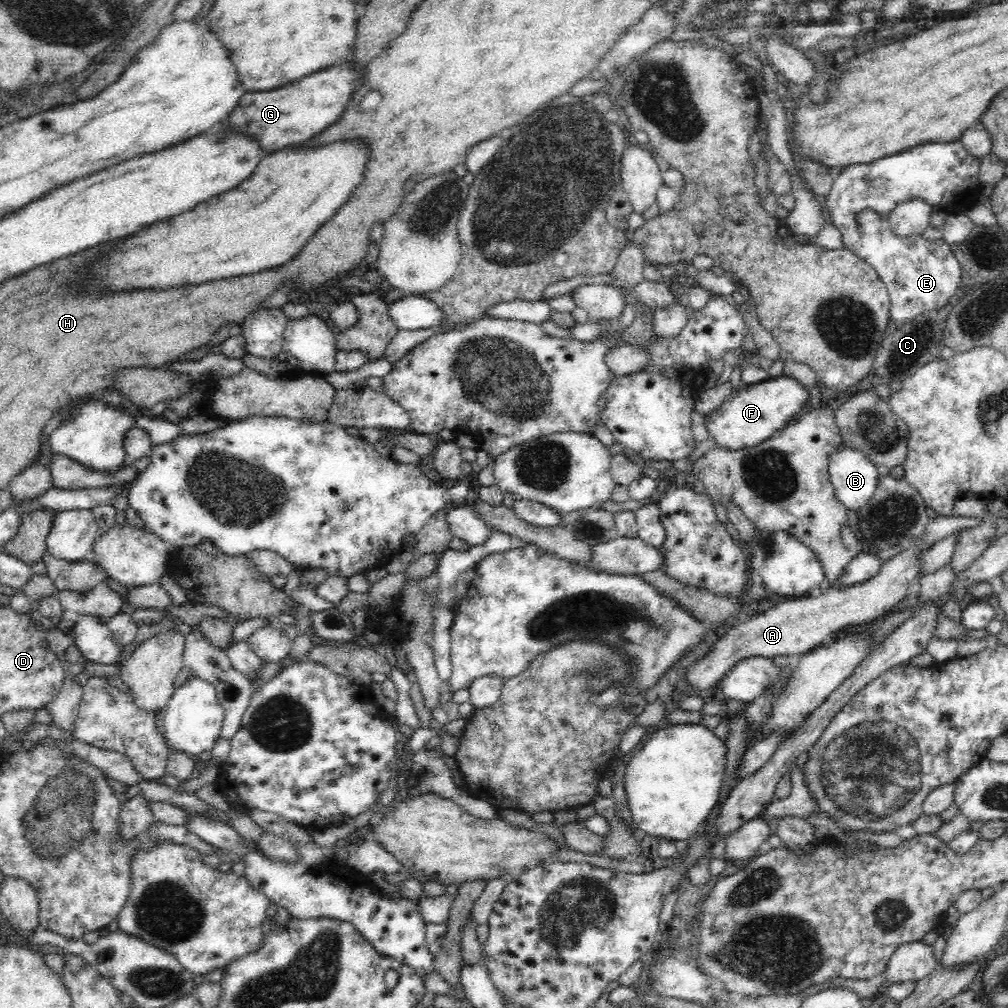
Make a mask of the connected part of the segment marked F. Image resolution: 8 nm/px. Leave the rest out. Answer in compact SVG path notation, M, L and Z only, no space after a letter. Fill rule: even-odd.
M785 374L768 378L759 384L742 385L742 388L732 393L722 406L705 415L709 436L714 438L717 446L730 450L756 446L780 432L784 426L788 426L791 418L798 418L807 411L810 396L810 390L798 379Z

